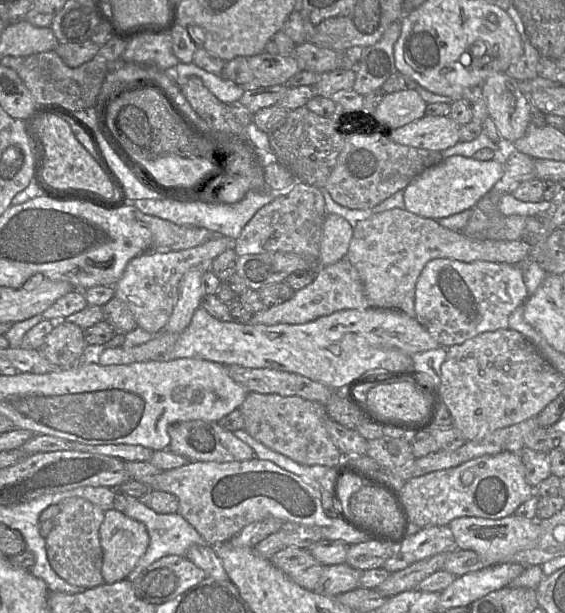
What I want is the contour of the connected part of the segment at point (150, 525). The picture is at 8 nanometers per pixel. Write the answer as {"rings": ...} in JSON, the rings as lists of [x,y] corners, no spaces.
{"rings":[[[126,495],[126,508],[124,513],[145,525],[149,534],[149,545],[145,554],[138,561],[135,568],[126,578],[133,582],[140,573],[155,561],[170,555],[187,556],[193,545],[208,545],[199,532],[179,513],[159,514],[140,502],[138,498]]]}

